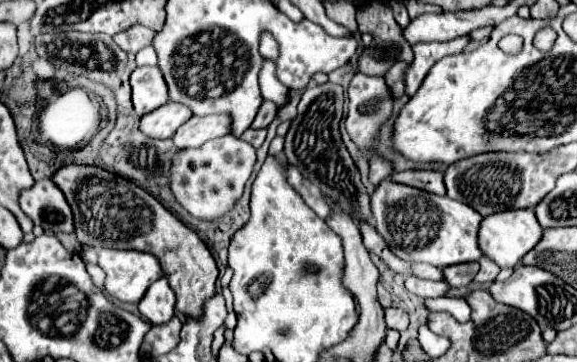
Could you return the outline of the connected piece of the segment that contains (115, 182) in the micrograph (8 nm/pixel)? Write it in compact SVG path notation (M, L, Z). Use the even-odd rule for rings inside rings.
M81 164L63 166L53 174L53 182L61 188L73 210L75 236L81 244L153 254L177 294L177 310L189 318L201 316L205 300L215 294L219 270L209 248L193 230L181 224L149 192L103 168Z

